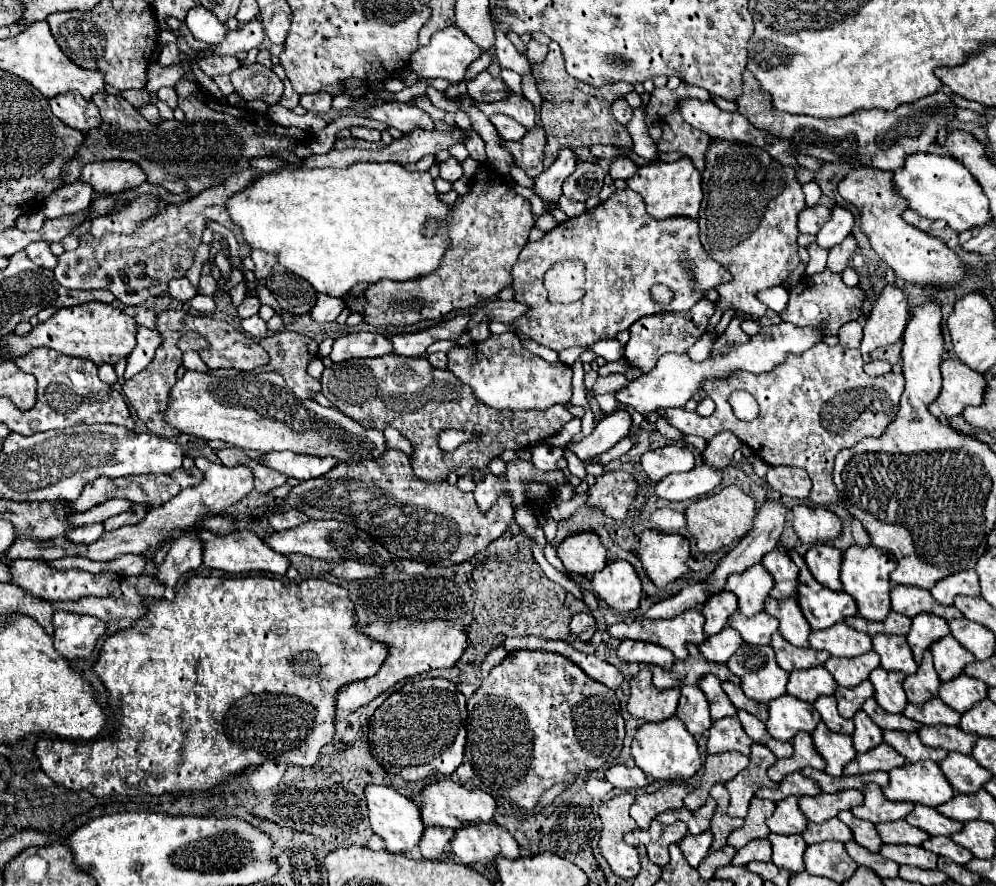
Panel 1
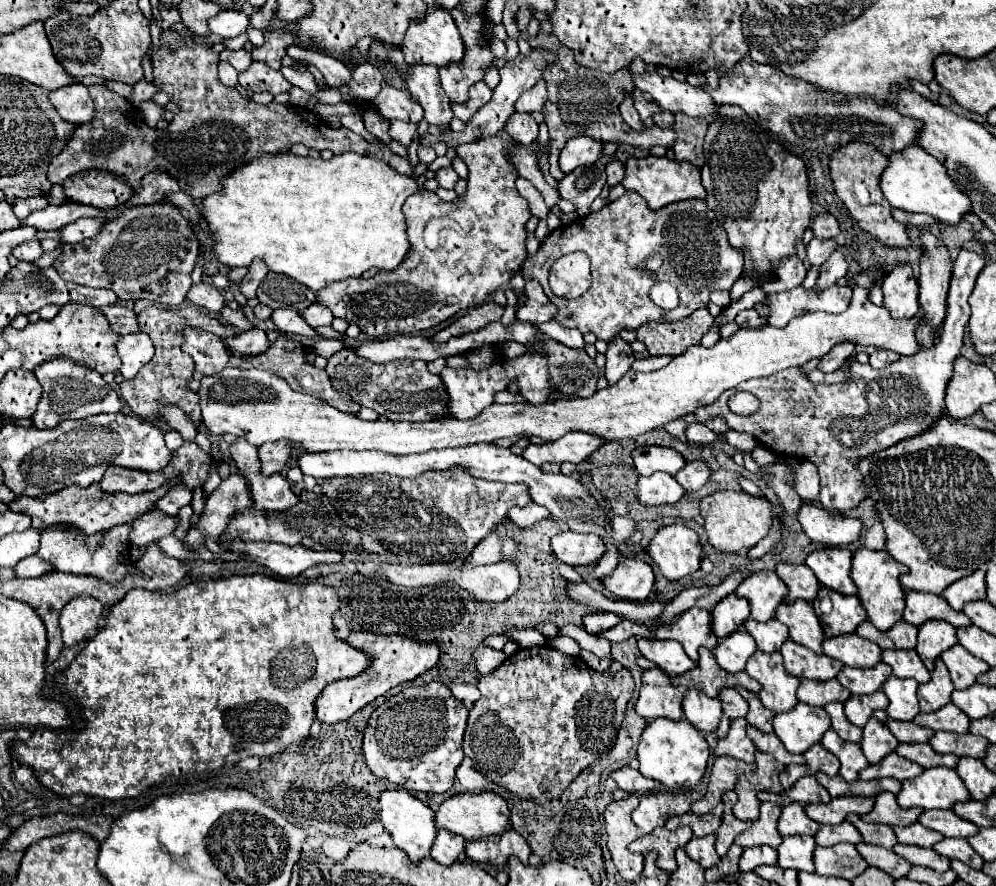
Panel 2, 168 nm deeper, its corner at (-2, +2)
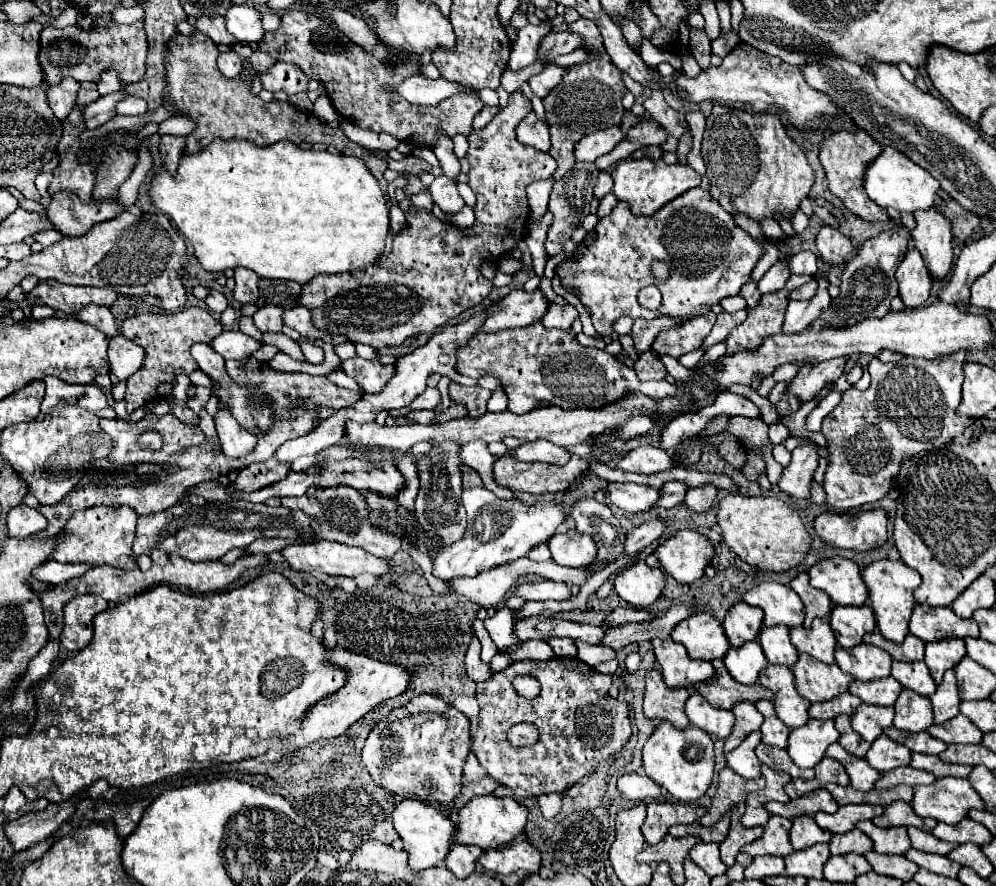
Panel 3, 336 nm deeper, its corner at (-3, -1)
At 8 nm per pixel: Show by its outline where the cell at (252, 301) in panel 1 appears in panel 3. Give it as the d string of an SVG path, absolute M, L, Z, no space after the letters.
M264 305L260 307L254 315L254 325L262 331L282 331L282 309L274 305Z

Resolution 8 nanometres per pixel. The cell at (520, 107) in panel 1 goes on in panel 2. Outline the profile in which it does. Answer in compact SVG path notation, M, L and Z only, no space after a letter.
M539 80L533 88L529 88L527 92L521 94L515 108L517 108L517 112L535 112L535 110L541 112L545 100L547 100L547 84L545 84L545 80Z

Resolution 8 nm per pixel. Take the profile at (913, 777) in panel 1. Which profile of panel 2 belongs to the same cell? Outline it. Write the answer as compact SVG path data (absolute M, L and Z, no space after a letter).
M929 768L917 780L905 780L897 802L901 808L923 810L947 810L957 802L971 800L965 784L953 768Z

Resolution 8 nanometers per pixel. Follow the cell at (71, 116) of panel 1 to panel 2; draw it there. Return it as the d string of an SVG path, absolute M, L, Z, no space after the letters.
M81 82L49 92L49 100L59 116L71 124L85 124L93 118L95 104L87 92L87 86L83 86Z

